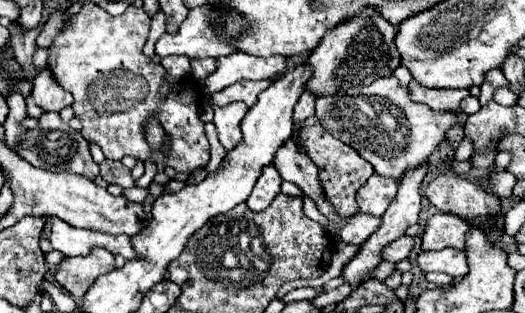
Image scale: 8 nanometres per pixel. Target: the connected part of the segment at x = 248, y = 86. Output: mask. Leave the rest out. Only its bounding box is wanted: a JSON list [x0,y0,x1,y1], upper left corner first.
[211,79,273,107]

